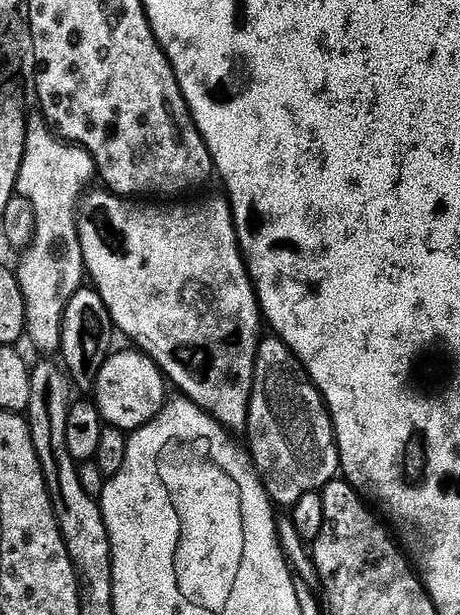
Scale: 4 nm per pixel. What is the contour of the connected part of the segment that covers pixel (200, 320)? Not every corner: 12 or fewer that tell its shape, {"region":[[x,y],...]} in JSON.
{"region":[[104,191],[113,328],[244,433],[263,313],[232,211]]}

